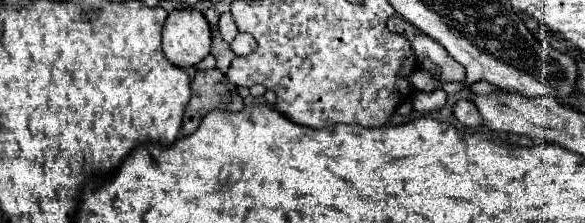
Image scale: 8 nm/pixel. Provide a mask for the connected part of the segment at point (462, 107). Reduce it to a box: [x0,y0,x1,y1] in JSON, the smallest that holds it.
[454,101,482,127]

